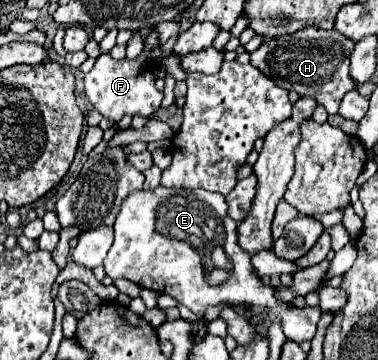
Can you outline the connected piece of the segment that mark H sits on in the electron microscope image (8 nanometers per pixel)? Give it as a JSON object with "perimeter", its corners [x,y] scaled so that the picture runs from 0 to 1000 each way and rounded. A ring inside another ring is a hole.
{"perimeter":[[[796,78],[786,94],[754,94],[690,122],[685,139],[664,144],[664,178],[728,222],[733,239],[780,250],[791,267],[823,267],[854,289],[870,317],[886,317],[913,256],[944,244],[944,228],[923,206],[923,161],[934,133],[939,117],[902,100],[892,83]]]}

